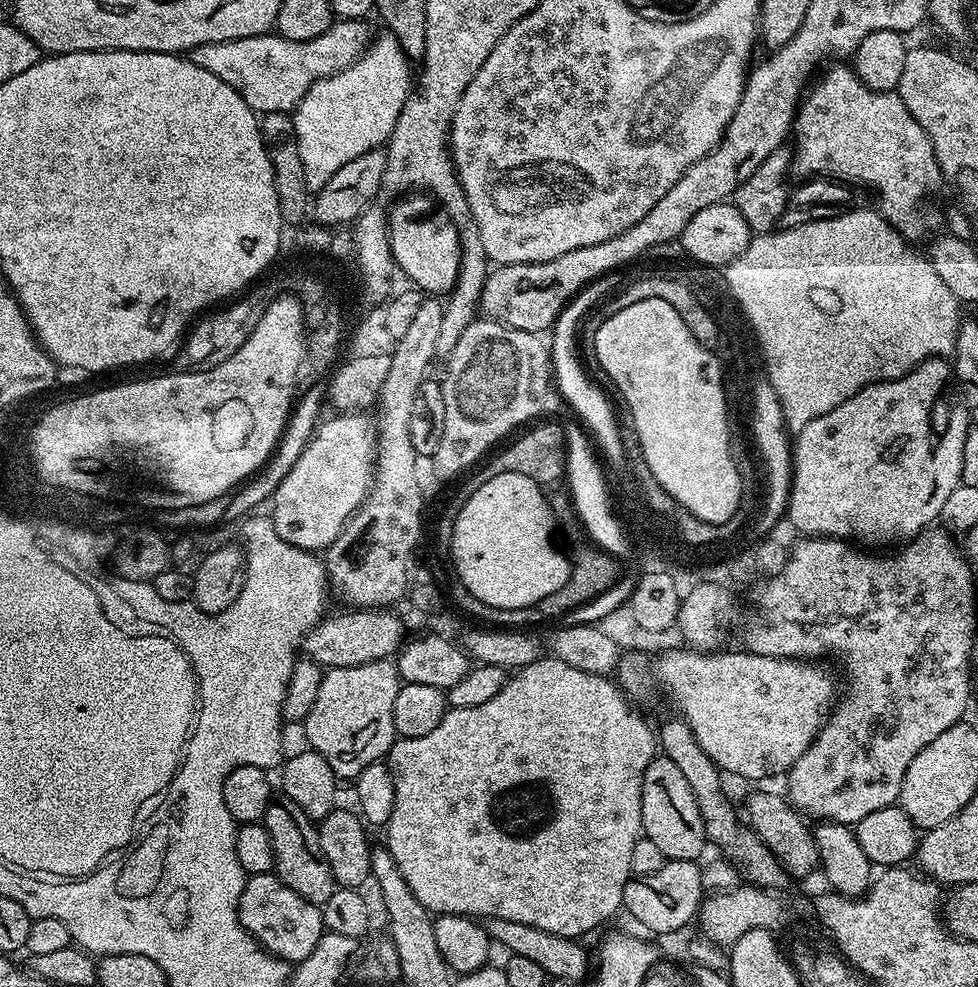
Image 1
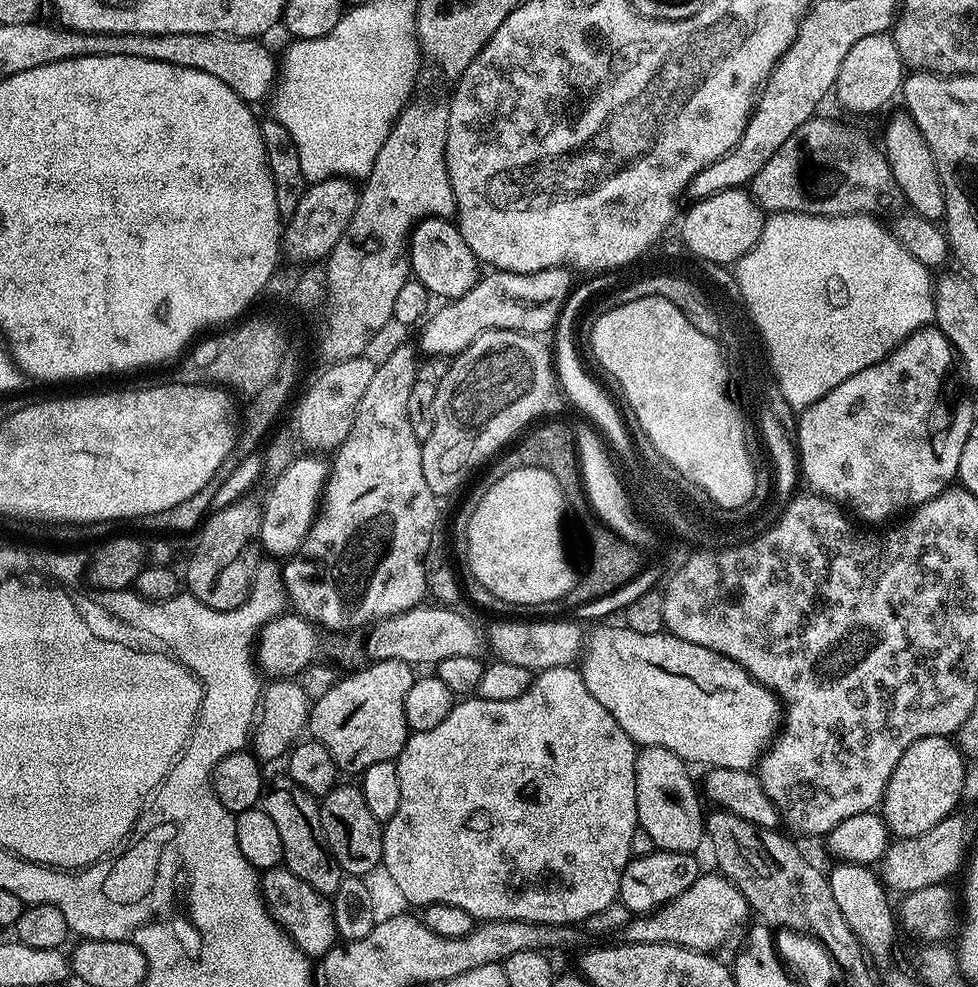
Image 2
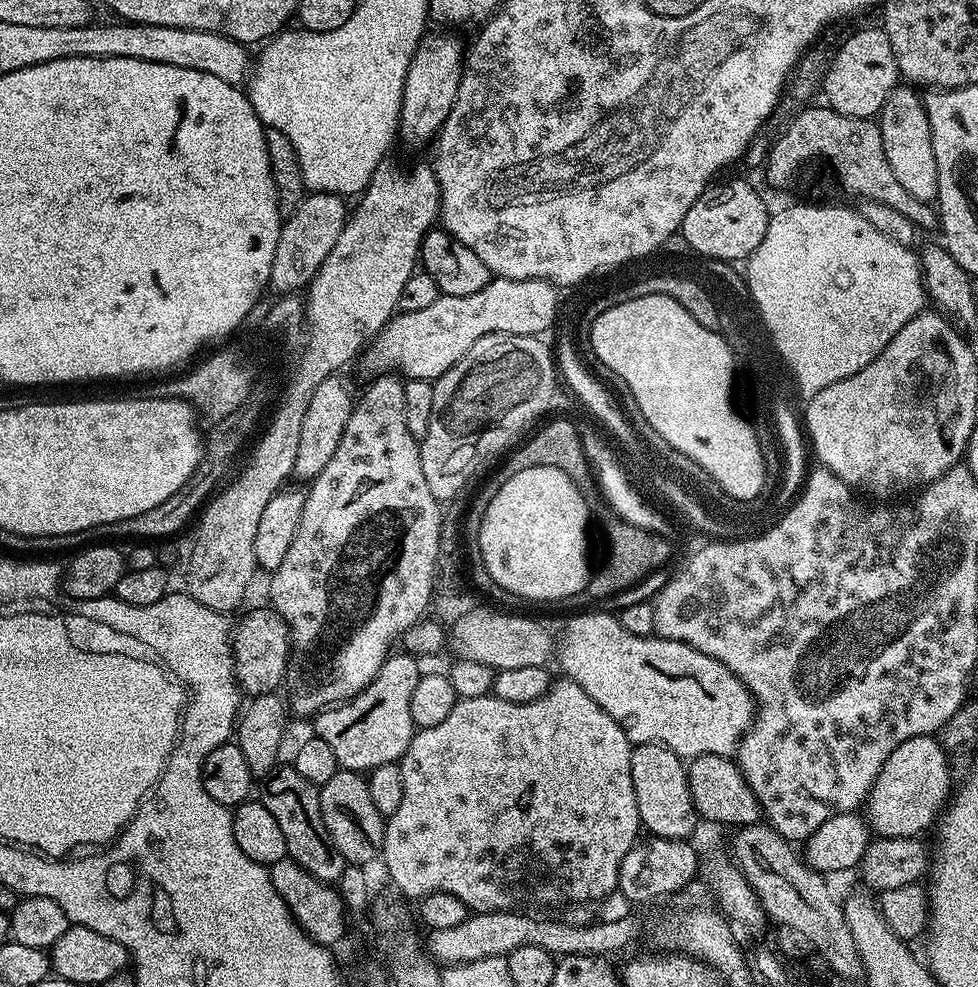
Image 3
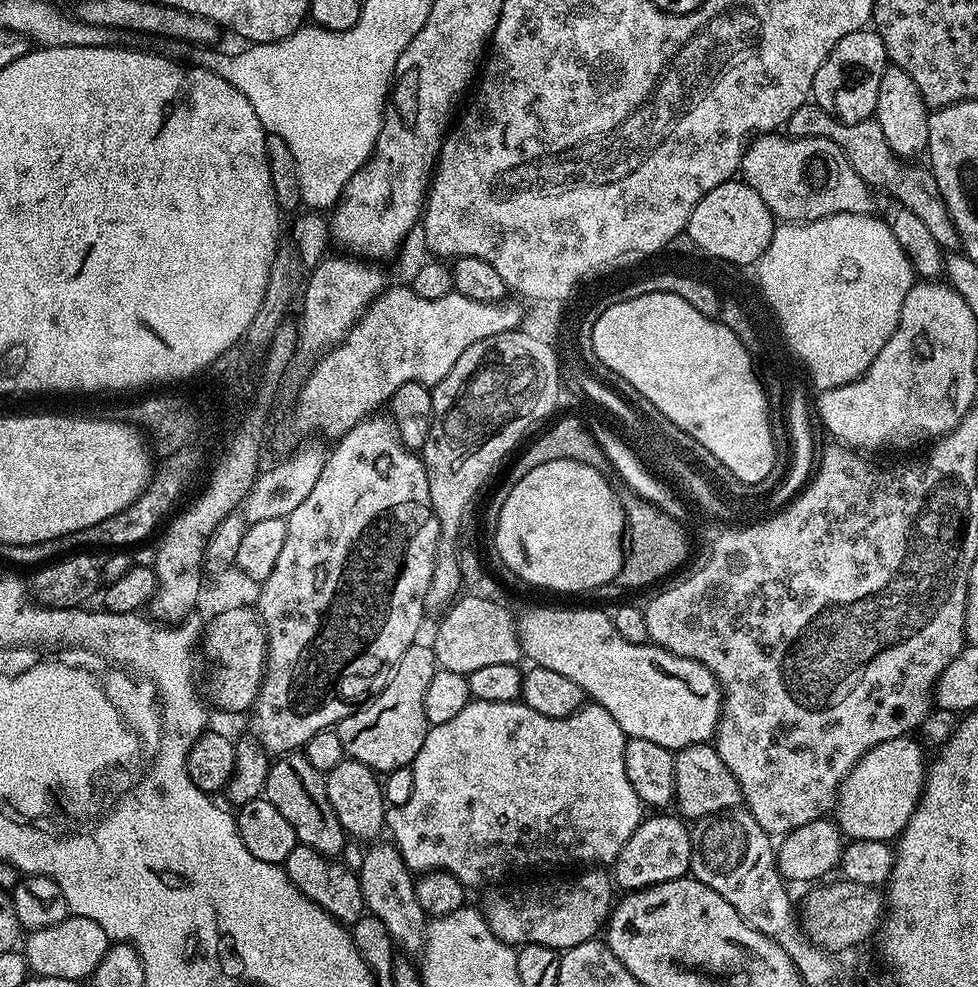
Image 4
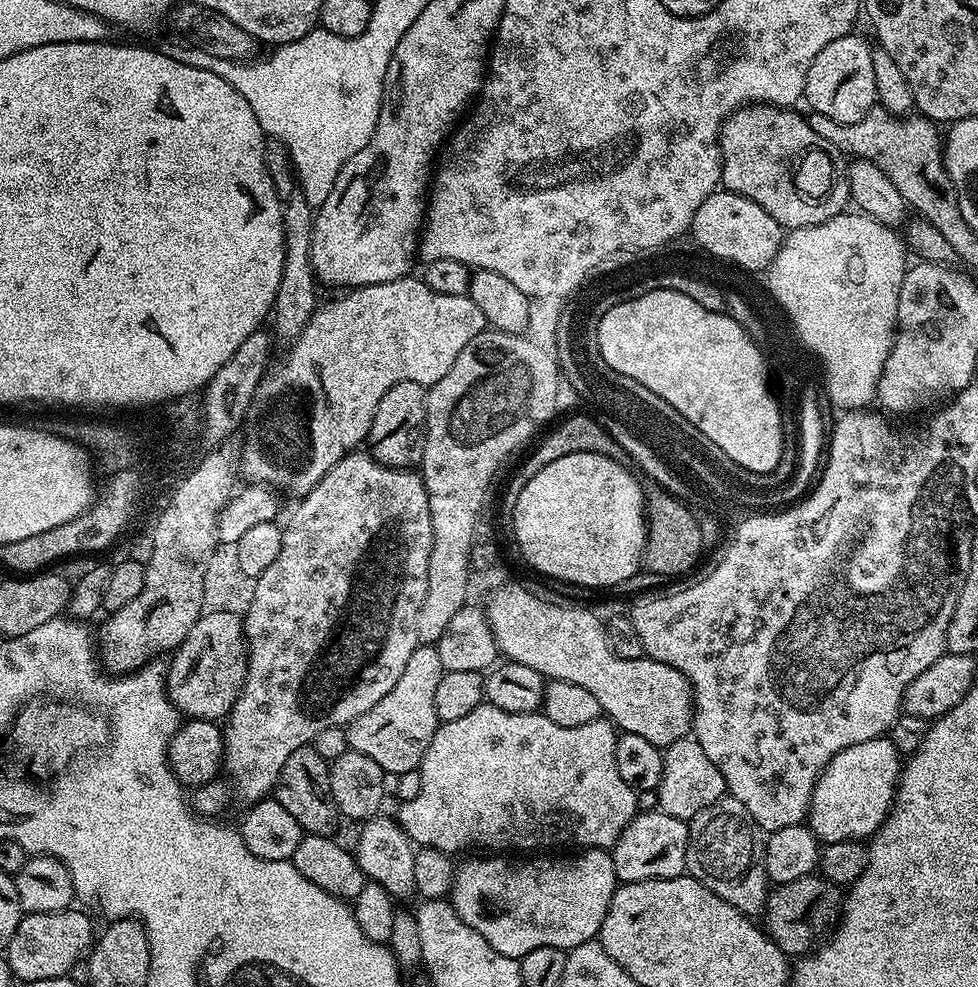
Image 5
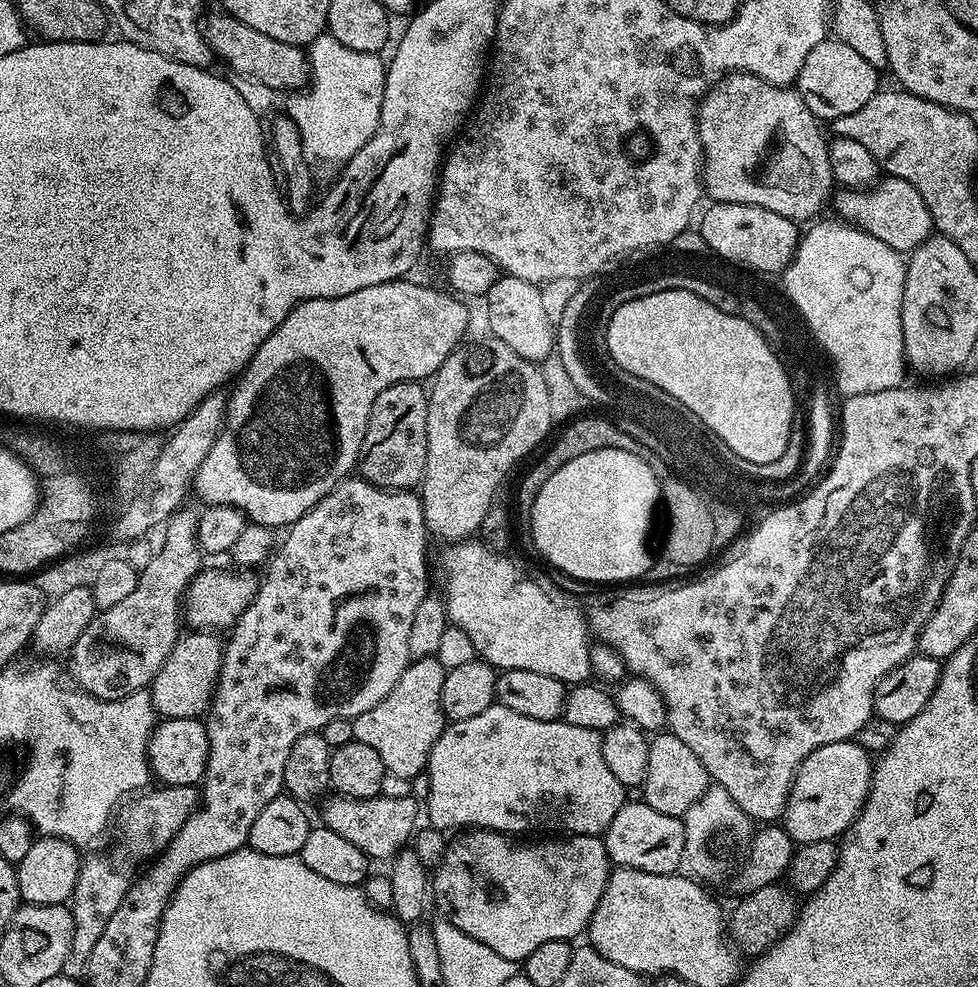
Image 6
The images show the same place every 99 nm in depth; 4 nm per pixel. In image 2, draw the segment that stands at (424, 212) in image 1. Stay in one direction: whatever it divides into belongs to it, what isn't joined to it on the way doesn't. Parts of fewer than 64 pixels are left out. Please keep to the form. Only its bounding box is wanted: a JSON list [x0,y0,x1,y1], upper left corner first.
[407,216,478,301]

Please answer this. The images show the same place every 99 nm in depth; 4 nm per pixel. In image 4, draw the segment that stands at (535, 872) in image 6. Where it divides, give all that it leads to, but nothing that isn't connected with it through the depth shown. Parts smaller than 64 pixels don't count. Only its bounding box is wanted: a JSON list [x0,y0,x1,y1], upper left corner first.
[482,870,614,950]

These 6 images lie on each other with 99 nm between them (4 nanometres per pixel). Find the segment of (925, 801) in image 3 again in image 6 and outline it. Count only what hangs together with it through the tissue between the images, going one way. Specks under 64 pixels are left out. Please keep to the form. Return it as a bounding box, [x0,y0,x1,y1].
[782,739,873,846]

